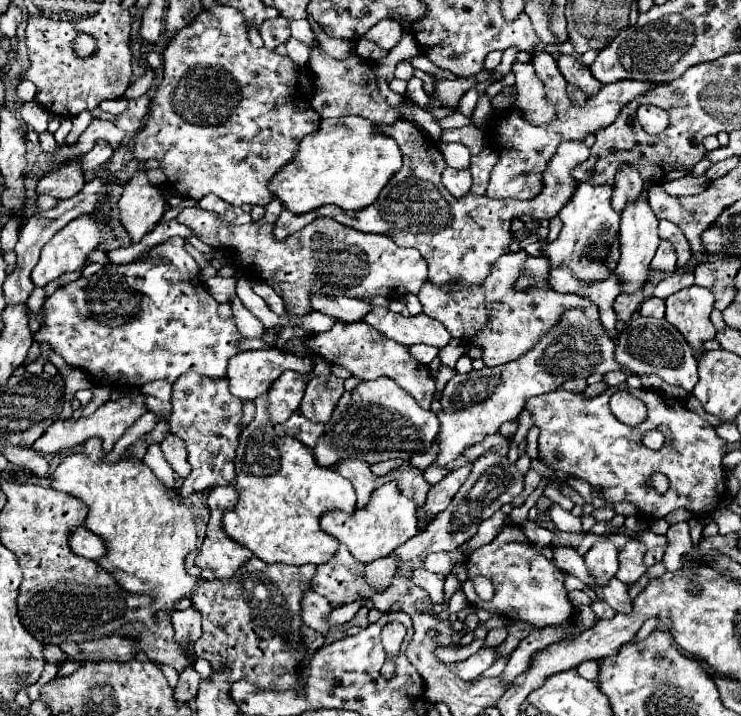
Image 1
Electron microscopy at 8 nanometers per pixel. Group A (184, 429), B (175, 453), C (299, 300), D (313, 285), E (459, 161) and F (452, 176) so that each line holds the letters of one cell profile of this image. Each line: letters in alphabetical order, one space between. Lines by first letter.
A
B
C D
E
F

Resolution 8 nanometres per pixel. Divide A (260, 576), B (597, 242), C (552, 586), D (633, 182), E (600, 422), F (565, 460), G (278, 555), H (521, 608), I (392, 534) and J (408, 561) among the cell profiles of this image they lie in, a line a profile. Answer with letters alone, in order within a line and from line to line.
A
B
C H
D
E F
G
I
J

